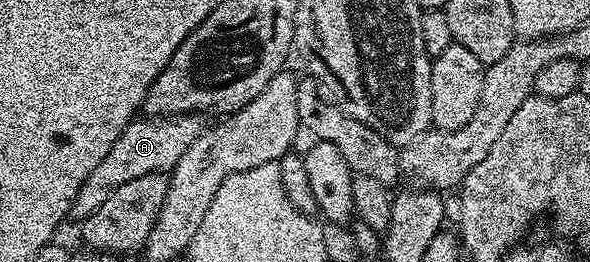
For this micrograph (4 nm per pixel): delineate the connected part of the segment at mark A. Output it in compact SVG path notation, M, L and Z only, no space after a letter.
M199 113L174 117L136 117L132 119L131 124L121 133L121 137L117 137L117 141L113 141L113 149L109 153L105 153L105 157L101 157L97 169L93 169L93 173L89 173L89 177L85 177L79 190L79 196L75 198L75 203L71 207L71 215L74 218L77 217L76 220L79 221L88 219L115 190L121 189L121 185L127 184L128 181L137 181L137 177L145 177L145 173L170 172L171 168L177 165L177 161L181 161L181 157L185 157L185 151L197 141L199 135L203 134L205 130L203 119L204 116Z

